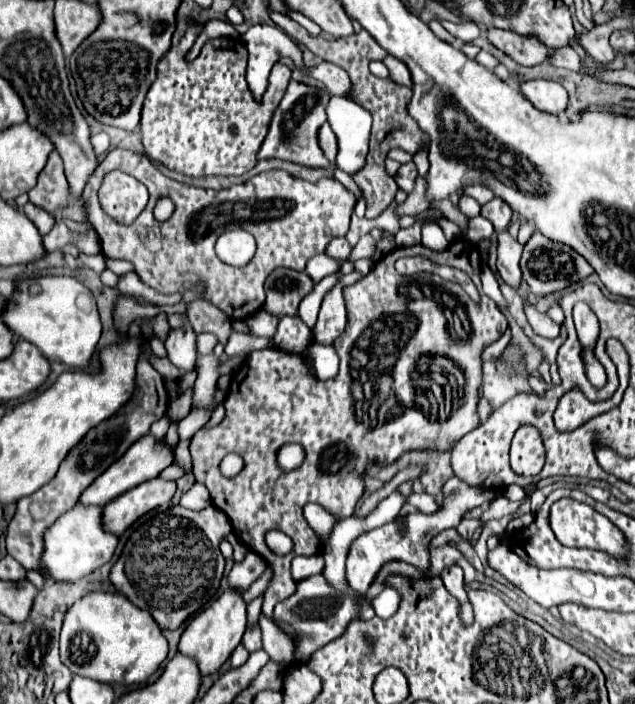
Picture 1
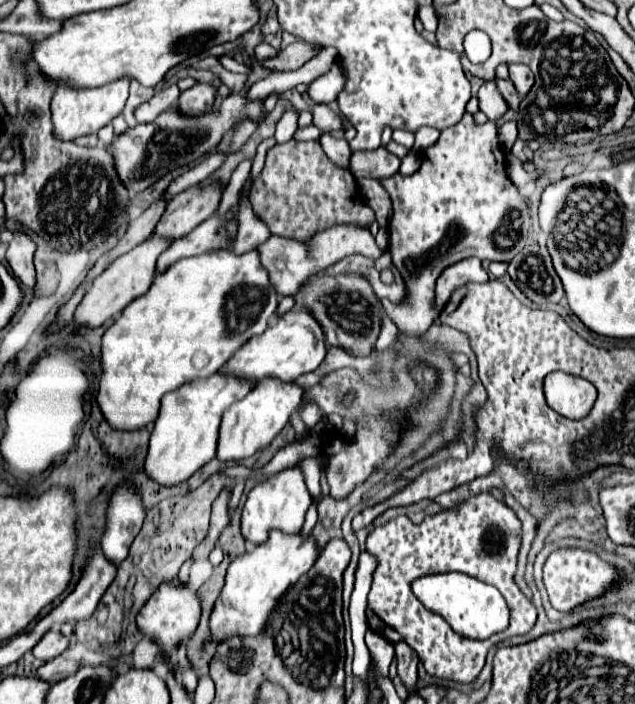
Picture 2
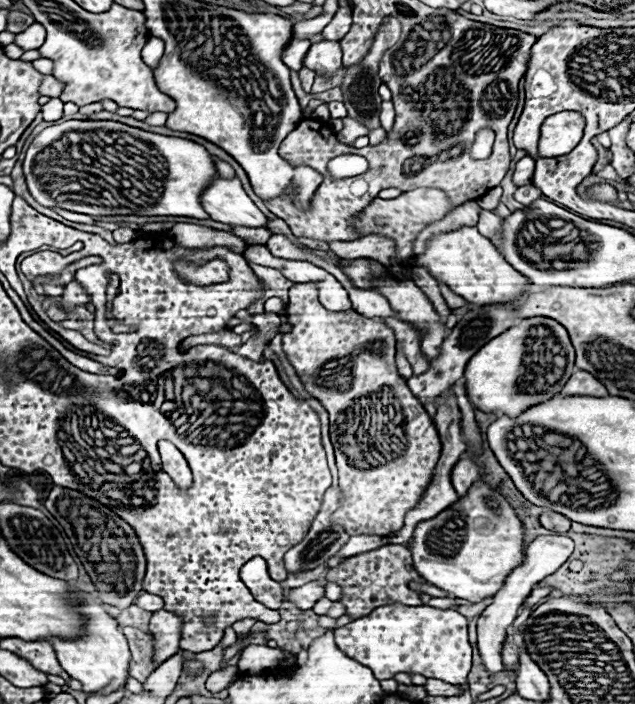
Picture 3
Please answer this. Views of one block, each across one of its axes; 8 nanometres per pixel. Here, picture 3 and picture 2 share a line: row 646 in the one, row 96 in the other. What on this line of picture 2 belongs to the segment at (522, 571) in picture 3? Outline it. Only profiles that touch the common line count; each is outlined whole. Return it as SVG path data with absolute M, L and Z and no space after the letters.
M484 82L478 90L478 100L480 100L480 110L488 116L488 120L498 120L506 110L508 104L502 100L502 94L496 88L496 82Z

